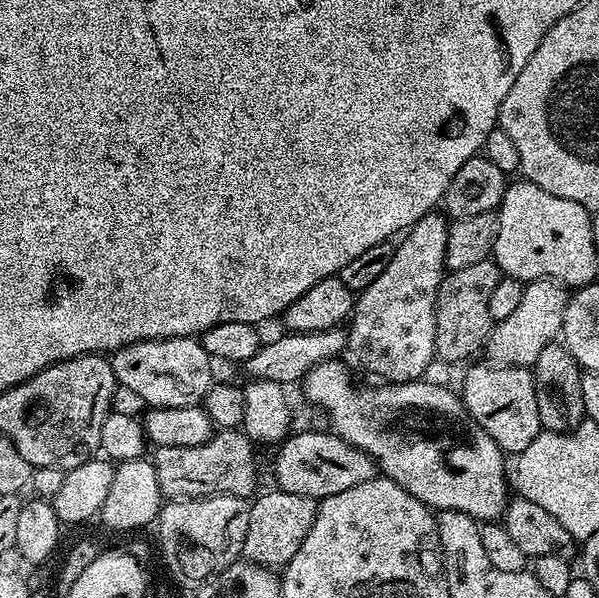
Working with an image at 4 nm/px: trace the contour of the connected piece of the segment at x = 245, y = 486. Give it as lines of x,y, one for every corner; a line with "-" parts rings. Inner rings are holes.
242,428
212,432
208,441
197,447
158,447
154,452
153,464
157,471
157,483
164,498
182,501
188,497
212,497
218,493
250,498
256,492
257,449
243,434

